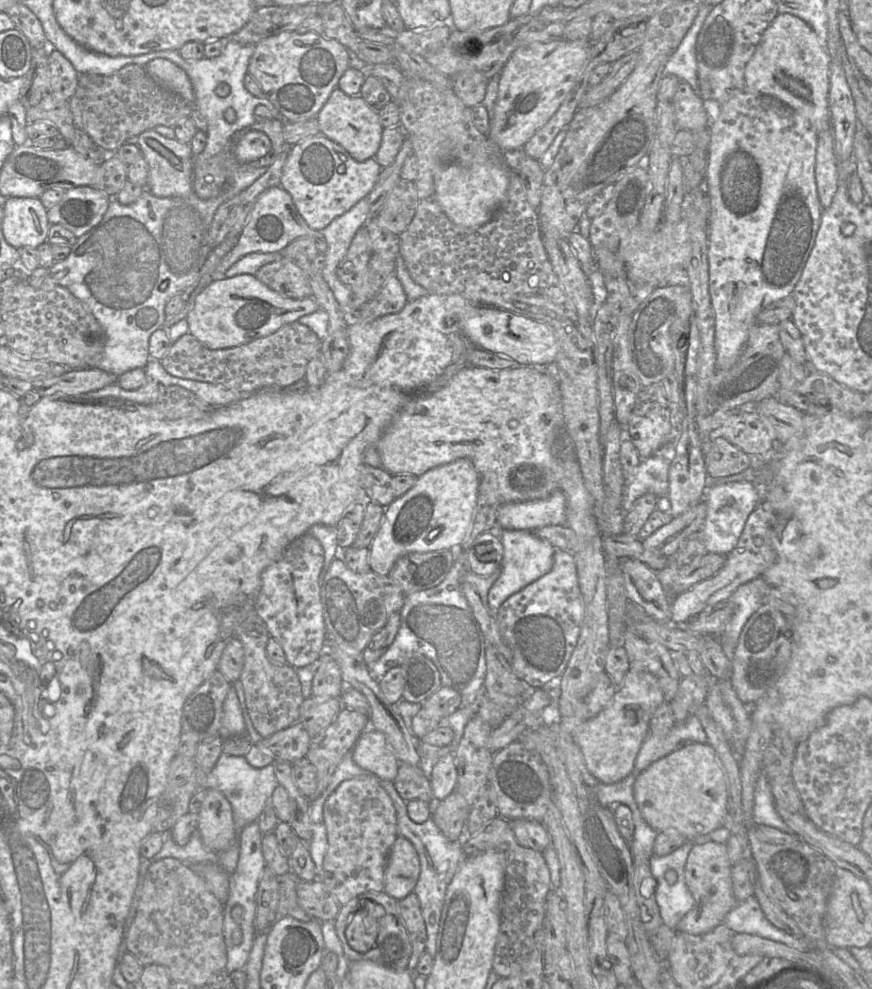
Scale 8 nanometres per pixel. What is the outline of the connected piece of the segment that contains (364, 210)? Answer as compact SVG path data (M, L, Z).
M366 198L357 202L349 211L335 218L321 234L327 243L322 276L333 292L338 304L348 311L352 298L351 290L336 274L337 265L346 255L357 230L369 220L369 204Z

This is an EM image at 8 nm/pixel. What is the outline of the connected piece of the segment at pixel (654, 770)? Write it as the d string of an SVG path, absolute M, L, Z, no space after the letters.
M684 743L653 762L634 783L634 797L645 821L658 832L677 831L691 840L721 827L728 811L725 773L713 747Z

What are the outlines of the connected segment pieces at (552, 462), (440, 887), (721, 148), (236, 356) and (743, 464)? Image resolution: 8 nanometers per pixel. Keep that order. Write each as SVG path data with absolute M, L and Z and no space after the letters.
M467 366L453 376L446 386L443 386L431 394L417 396L405 404L395 414L375 445L381 457L382 467L392 475L410 474L419 477L430 469L465 458L473 463L475 469L479 473L480 483L483 479L489 479L491 483L494 483L494 488L497 489L500 494L500 504L545 499L555 490L561 489L564 477L563 467L554 449L555 441L564 425L562 399L558 396L555 386L556 381L553 377L535 368L492 370L483 367Z
M379 780L379 783L390 796L395 808L397 834L405 837L413 844L419 857L420 874L413 892L419 898L422 915L426 925L426 951L434 956L446 889L467 856L462 844L460 844L461 841L454 842L447 839L437 827L433 818L430 817L423 823L416 823L409 817L407 812L407 801L401 798L393 781Z
M740 89L735 91L722 105L714 100L704 100L704 105L711 117L705 188L710 200L708 262L709 293L715 312L715 364L717 370L728 370L738 361L747 343L751 329L758 323L758 314L771 303L792 295L814 246L824 209L818 197L815 179L818 134L806 117L778 98L770 95L752 93L745 89Z
M295 321L270 335L225 349L209 349L191 334L185 334L172 343L160 363L170 375L177 378L254 393L262 388L289 388L303 380L308 363L320 356L320 347L318 336L309 327Z
M723 437L715 438L712 441L712 448L706 456L706 469L711 478L722 478L741 473L753 464L753 457L730 443Z

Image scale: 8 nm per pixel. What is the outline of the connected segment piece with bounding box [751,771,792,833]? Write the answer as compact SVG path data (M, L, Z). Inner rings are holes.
M763 771L759 774L754 789L751 822L754 826L768 826L776 828L784 833L792 832L777 812L770 782Z

